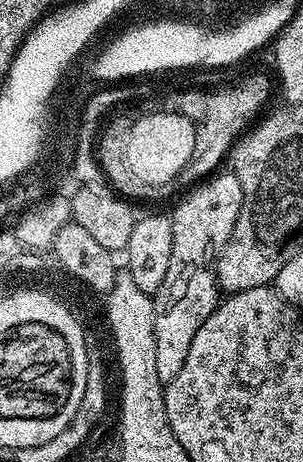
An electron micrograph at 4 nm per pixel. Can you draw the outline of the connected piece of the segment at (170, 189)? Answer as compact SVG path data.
M247 75L228 87L215 87L212 91L171 91L161 103L162 110L169 113L181 113L181 117L189 117L195 126L193 141L193 157L185 161L185 169L177 173L174 183L162 183L159 186L161 201L170 199L175 189L179 193L186 192L197 183L216 174L220 170L219 162L228 158L235 146L235 140L248 130L260 118L263 106L271 99L271 83L263 75Z

